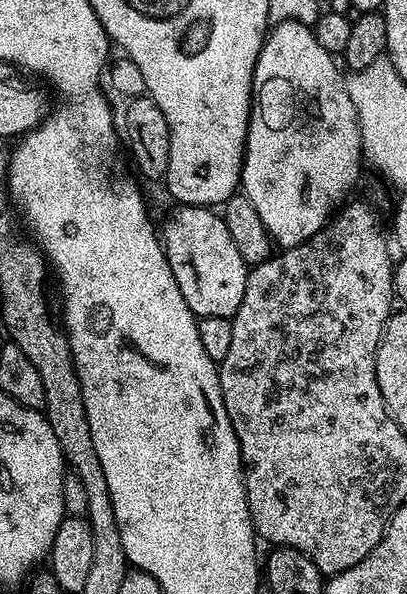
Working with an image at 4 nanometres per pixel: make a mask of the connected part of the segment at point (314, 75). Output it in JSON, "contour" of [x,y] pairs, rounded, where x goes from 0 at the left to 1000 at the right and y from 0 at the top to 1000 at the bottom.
{"contour":[[[732,35],[676,40],[651,57],[644,84],[629,99],[590,318],[619,348],[629,348],[639,375],[649,375],[666,407],[686,421],[727,416],[784,392],[833,347],[862,330],[860,316],[877,308],[889,278],[894,285],[875,180],[865,180],[865,160],[855,160],[843,118],[835,109],[830,118],[821,103],[828,103],[823,91],[796,86],[796,79],[776,72],[769,47]]]}

